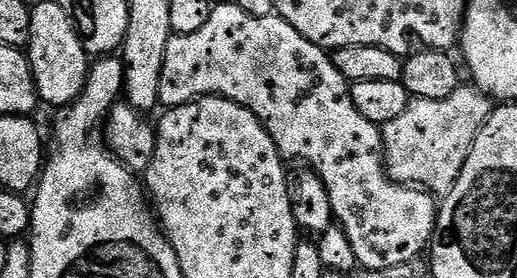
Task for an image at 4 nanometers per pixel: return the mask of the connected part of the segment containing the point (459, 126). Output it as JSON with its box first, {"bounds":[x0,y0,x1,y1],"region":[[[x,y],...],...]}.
{"bounds":[382,87,493,195],"region":[[[472,87],[456,89],[454,95],[441,101],[427,101],[421,97],[409,100],[406,111],[382,126],[384,168],[389,177],[433,195],[450,192],[458,175],[462,175],[466,155],[470,155],[478,131],[492,111],[493,106]]]}

